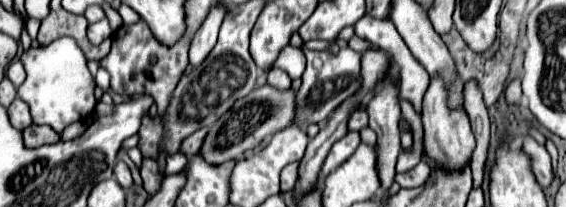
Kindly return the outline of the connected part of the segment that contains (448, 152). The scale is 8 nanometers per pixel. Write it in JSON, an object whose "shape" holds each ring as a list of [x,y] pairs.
{"shape":[[[431,77],[429,89],[423,97],[423,131],[425,131],[425,153],[429,157],[435,157],[435,161],[441,163],[441,167],[445,169],[459,169],[463,167],[473,153],[475,147],[475,137],[471,133],[471,125],[469,125],[469,115],[463,107],[459,109],[451,109],[449,107],[449,89],[447,89],[447,81],[443,77]]]}

